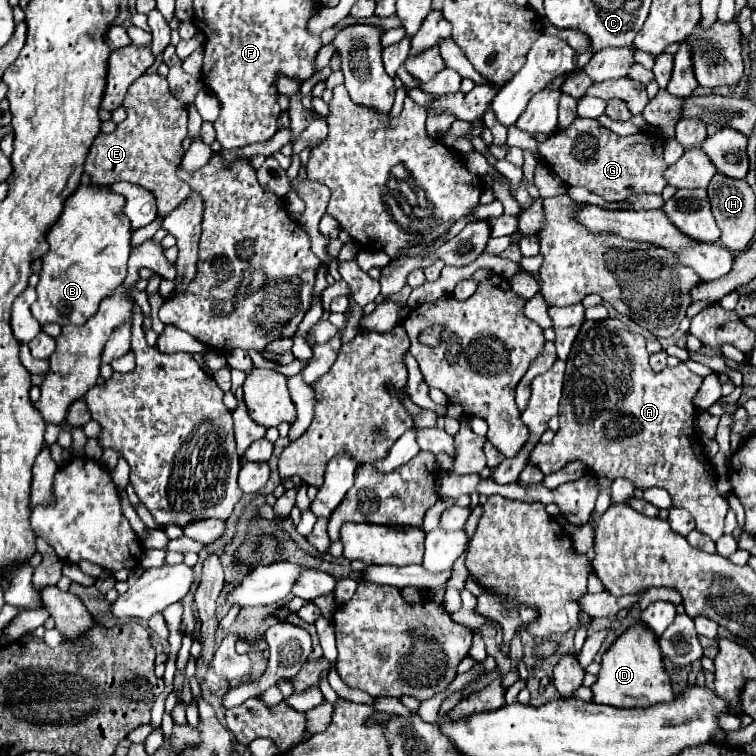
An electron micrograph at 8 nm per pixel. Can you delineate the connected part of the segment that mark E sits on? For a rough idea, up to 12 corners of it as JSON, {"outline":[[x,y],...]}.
{"outline":[[165,76],[129,86],[127,118],[91,144],[95,186],[149,190],[167,216],[191,194],[175,176],[187,106]]}

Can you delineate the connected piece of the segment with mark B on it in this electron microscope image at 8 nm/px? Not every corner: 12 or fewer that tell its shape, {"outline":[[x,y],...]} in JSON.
{"outline":[[81,186],[47,234],[33,318],[83,326],[125,280],[125,198]]}

